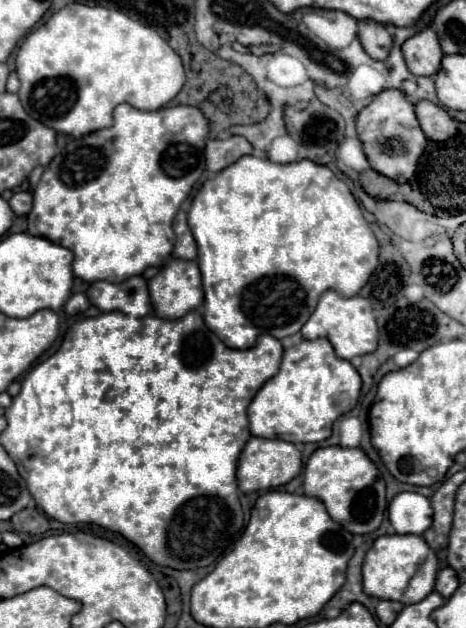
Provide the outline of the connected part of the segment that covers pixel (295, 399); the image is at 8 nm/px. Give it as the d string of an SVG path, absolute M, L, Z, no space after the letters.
M304 339L300 345L284 351L278 375L268 379L262 385L262 389L256 393L256 397L252 399L252 403L248 407L250 431L254 437L282 439L282 441L290 441L290 443L320 443L332 435L334 421L356 407L360 389L362 389L362 379L360 379L358 371L352 367L350 361L340 359L334 353L328 339L314 339L314 341Z

